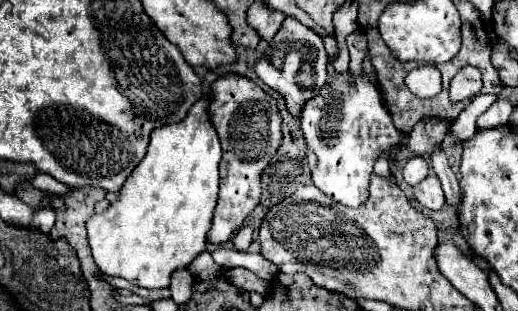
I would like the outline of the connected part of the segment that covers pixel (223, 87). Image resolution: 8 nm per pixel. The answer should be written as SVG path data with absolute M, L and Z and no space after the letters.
M222 75L212 83L210 119L222 143L222 181L218 205L214 209L212 229L208 241L220 245L232 237L260 201L260 177L274 153L282 145L282 115L274 97L270 97L258 83L242 75Z

